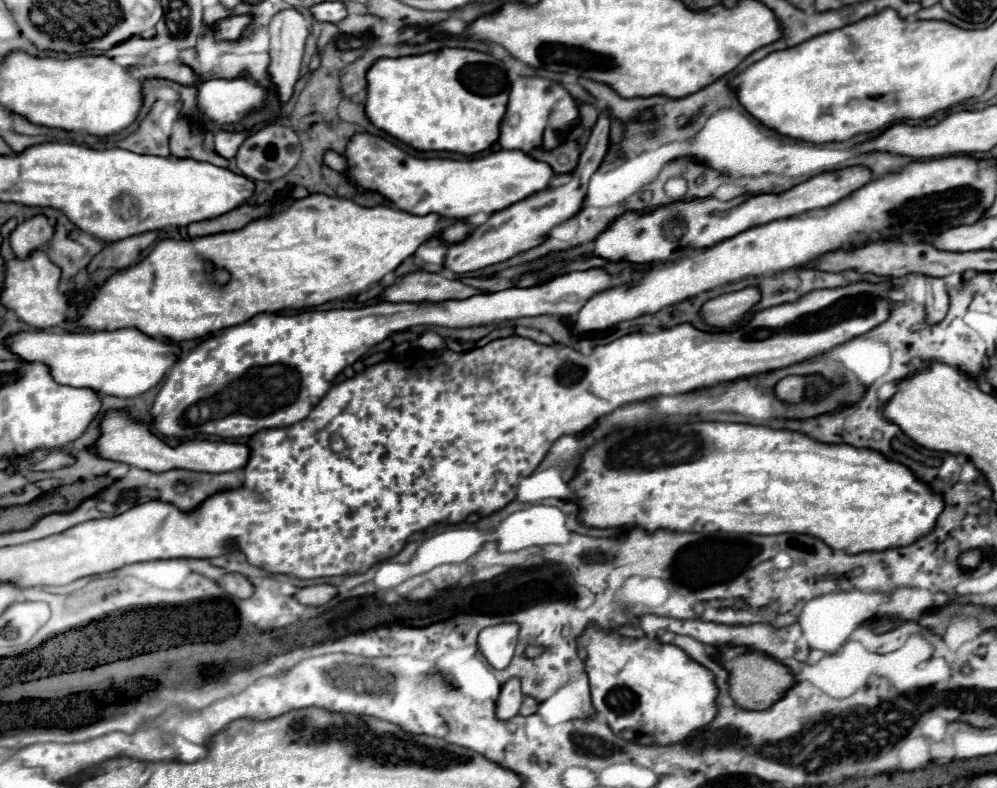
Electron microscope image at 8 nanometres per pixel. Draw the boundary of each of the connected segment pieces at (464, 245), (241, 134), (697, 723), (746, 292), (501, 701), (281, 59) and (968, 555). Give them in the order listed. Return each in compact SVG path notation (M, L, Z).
M603 108L599 112L599 118L597 118L585 146L583 146L579 162L571 172L571 180L565 186L559 186L555 190L547 188L547 190L537 192L537 194L533 194L533 196L529 196L521 202L511 204L505 210L499 210L499 212L491 214L489 220L485 224L473 228L463 242L455 242L455 244L449 246L445 268L453 270L457 274L465 274L465 272L481 270L481 268L497 264L497 262L505 262L511 256L541 244L545 240L547 232L553 226L559 226L559 224L567 222L569 218L573 218L583 208L587 182L589 182L591 174L595 172L595 168L599 166L599 162L603 160L607 148L609 148L609 130L611 130L611 110Z
M219 130L215 134L215 150L225 158L233 158L245 138L247 138L247 130L239 130L239 132Z
M589 624L589 626L583 630L583 634L577 636L577 648L583 650L585 656L587 656L587 658L585 658L585 672L587 672L587 676L589 676L593 708L597 710L597 714L599 714L599 710L605 710L605 722L609 724L609 728L611 728L619 738L633 740L633 742L639 742L639 744L675 744L675 742L681 742L681 740L689 734L689 730L697 730L697 728L701 728L701 726L709 724L709 722L713 720L715 712L717 712L717 708L715 708L715 704L713 704L713 700L715 700L715 696L717 696L717 688L715 688L715 684L713 684L713 674L711 674L707 668L703 668L703 666L699 666L697 662L693 662L681 648L677 648L677 646L673 646L673 644L663 644L663 642L657 642L657 640L653 640L653 638L625 638L625 636L621 636L621 634L615 632L615 630L613 630L613 632L605 632L605 630L601 630L599 626Z
M747 286L739 292L729 292L707 300L701 306L699 316L707 326L727 330L739 324L745 318L745 314L759 302L761 302L761 290L757 286Z
M509 678L503 688L501 694L497 698L497 718L501 720L509 720L513 716L519 714L523 702L523 692L521 692L521 682L519 678Z
M297 8L281 10L273 16L273 20L269 24L269 34L271 34L269 76L277 90L277 100L281 104L287 104L289 98L293 96L293 86L299 78L299 68L301 68L301 60L303 60L303 52L305 52L305 40L309 36L309 20Z
M971 550L971 552L965 552L961 558L959 558L959 564L963 566L963 568L975 568L977 564L979 564L979 560L981 560L981 550Z

